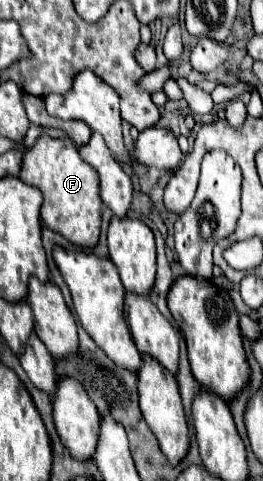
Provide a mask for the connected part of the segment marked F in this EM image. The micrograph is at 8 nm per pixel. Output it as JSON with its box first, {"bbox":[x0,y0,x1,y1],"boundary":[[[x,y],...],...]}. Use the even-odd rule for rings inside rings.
{"bbox":[19,135,103,247],"boundary":[[[41,135],[35,145],[25,151],[19,177],[23,183],[37,187],[43,193],[41,221],[51,231],[63,235],[67,241],[79,247],[95,247],[101,233],[101,213],[103,203],[99,195],[97,171],[89,167],[79,155],[77,147],[67,137],[67,141]]]}

